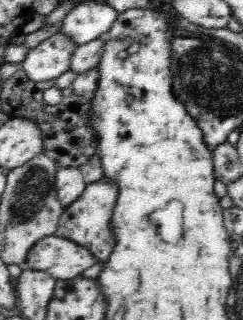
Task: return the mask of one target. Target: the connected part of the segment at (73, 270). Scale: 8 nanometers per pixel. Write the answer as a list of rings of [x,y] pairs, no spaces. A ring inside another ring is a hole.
[[[57,235],[45,236],[28,248],[22,267],[45,271],[55,279],[72,279],[95,264],[90,252]]]

